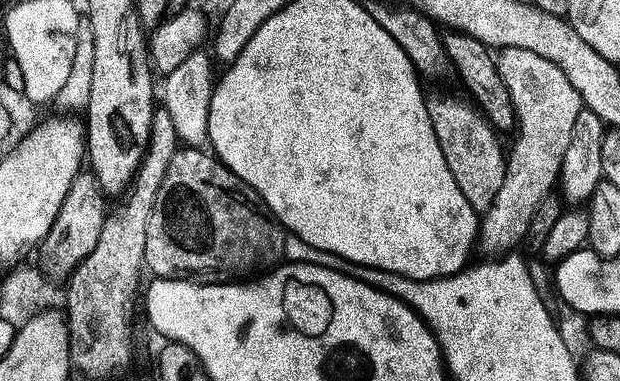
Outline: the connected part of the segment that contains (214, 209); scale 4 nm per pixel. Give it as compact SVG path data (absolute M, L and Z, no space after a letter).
M190 147L180 148L179 152L173 155L173 163L169 163L169 172L165 175L165 183L161 183L161 191L157 191L157 203L153 207L153 215L149 219L149 235L145 243L145 265L148 270L155 272L156 278L165 281L192 281L198 285L230 285L232 283L246 283L260 275L266 275L284 264L286 255L286 241L288 232L276 221L267 204L260 199L257 191L249 187L233 171L224 167L218 157L203 149L192 149Z

